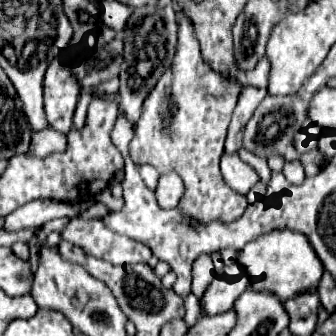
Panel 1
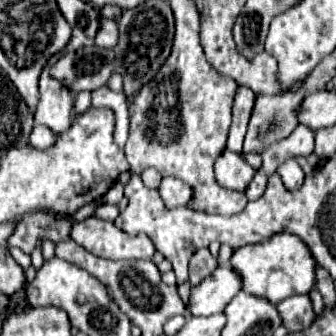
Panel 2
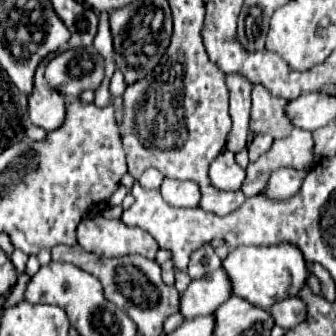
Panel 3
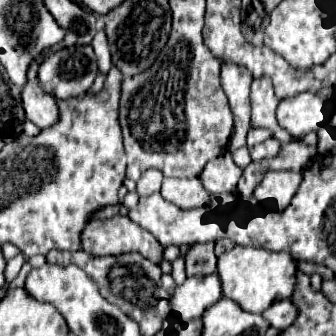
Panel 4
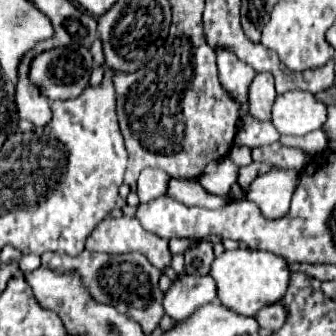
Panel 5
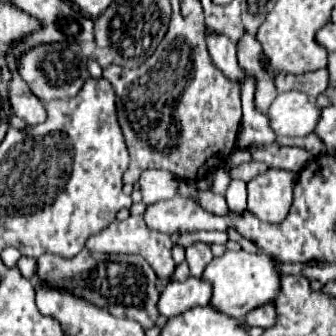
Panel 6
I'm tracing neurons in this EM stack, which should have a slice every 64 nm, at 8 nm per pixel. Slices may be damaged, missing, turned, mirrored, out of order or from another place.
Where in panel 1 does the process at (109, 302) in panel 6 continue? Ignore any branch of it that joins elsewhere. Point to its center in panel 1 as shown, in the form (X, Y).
(139, 291)

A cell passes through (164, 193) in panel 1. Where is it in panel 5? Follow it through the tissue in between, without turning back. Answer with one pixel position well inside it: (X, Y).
(191, 193)

